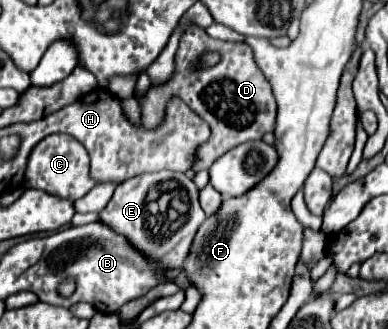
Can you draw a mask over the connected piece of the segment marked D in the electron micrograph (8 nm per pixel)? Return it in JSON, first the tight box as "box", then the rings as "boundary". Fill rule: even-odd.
{"box":[137,29,277,171],"boundary":[[[187,29],[175,55],[175,73],[171,79],[163,85],[151,85],[141,97],[137,97],[141,107],[141,123],[149,129],[159,125],[165,113],[165,103],[173,95],[179,95],[211,127],[211,141],[199,149],[199,165],[195,165],[195,171],[209,169],[209,165],[213,165],[215,159],[225,155],[229,149],[247,141],[259,141],[265,133],[275,131],[277,101],[271,93],[269,81],[253,61],[251,47],[245,43],[217,41],[203,29]],[[211,51],[219,53],[219,63],[201,69],[199,57]]]}

